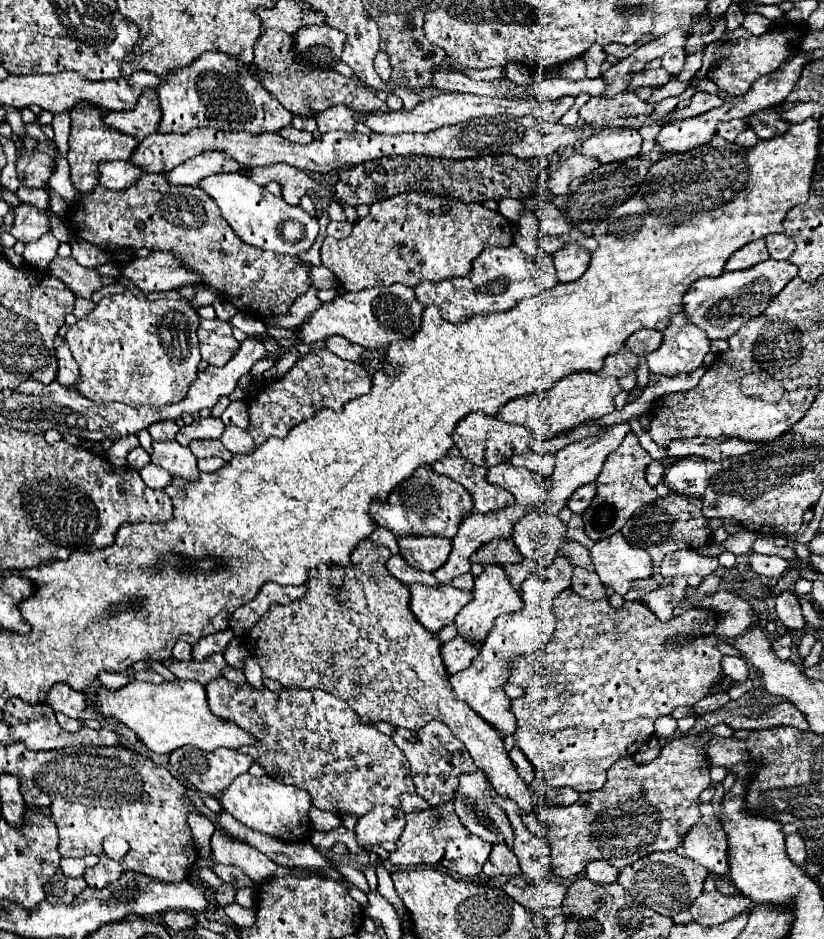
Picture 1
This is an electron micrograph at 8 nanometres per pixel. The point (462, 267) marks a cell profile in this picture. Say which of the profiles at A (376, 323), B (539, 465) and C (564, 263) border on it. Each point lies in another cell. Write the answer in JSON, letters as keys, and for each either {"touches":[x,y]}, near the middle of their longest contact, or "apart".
{"A":{"touches":[380,285]},"B":"apart","C":"apart"}

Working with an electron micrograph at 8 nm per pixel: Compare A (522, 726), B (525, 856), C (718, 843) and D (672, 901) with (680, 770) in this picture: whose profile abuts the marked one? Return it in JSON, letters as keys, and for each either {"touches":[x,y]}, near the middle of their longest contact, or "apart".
{"A":{"touches":[606,776]},"B":{"touches":[549,854]},"C":{"touches":[693,825]},"D":{"touches":[645,856]}}

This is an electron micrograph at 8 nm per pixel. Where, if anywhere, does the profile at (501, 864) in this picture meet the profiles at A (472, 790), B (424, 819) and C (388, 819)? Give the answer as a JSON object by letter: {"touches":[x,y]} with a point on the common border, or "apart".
{"A":{"touches":[502,844]},"B":{"touches":[486,859]},"C":"apart"}

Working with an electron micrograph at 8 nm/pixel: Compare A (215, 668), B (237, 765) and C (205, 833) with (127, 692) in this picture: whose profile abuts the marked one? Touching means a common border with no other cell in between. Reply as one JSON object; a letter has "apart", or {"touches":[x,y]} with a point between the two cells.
{"A":{"touches":[192,679]},"B":{"touches":[202,749]},"C":"apart"}

